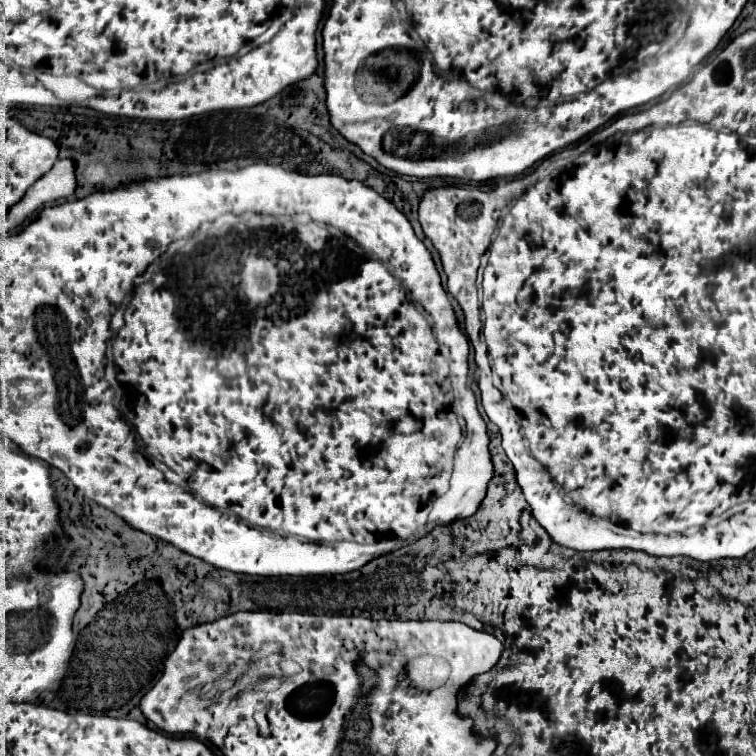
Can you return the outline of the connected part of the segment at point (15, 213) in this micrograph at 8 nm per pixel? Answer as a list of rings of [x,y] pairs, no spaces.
[[[59,160],[45,176],[41,176],[29,192],[9,210],[7,224],[11,230],[23,224],[23,220],[39,210],[43,204],[67,198],[75,192],[75,168],[71,160]]]

